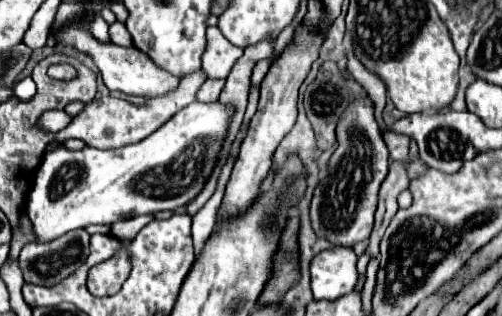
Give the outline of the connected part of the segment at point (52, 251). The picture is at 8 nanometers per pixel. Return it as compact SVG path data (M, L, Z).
M76 229L76 231L68 231L66 235L50 241L50 243L28 243L28 245L24 245L24 249L20 251L20 259L18 259L24 281L34 283L34 285L48 285L48 287L58 285L68 275L72 275L78 265L82 265L86 261L86 255L90 253L88 251L88 239L90 239L90 235L86 233L86 229Z

